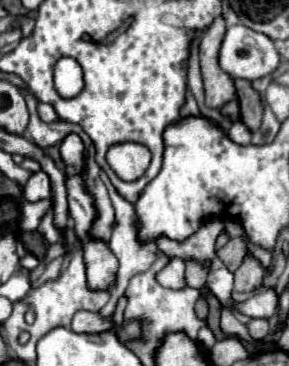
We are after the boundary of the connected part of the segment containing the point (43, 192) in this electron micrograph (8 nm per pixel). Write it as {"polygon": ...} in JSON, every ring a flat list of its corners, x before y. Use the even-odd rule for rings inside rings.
{"polygon":[[42,170,36,172,36,174,32,174,30,180,24,184,22,196,28,202,38,202,38,200,50,198,52,190,50,190,50,178,48,178,48,174,42,172]]}

